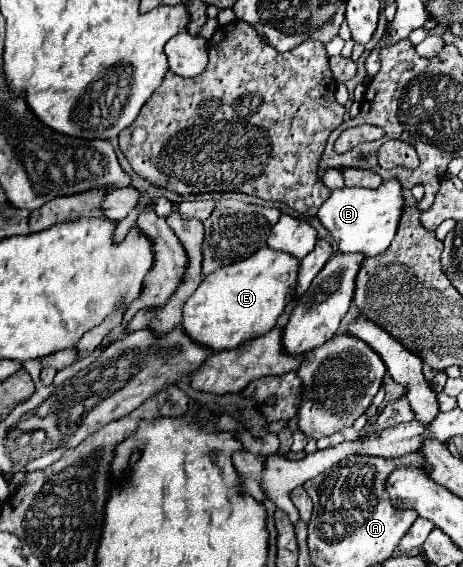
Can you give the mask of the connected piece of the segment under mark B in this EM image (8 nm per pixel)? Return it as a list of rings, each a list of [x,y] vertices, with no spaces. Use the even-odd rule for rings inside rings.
[[[390,179],[384,181],[378,189],[334,189],[316,215],[320,223],[332,233],[340,253],[360,253],[364,257],[376,257],[384,253],[394,239],[398,217],[402,215],[402,205],[402,187],[396,179]]]

